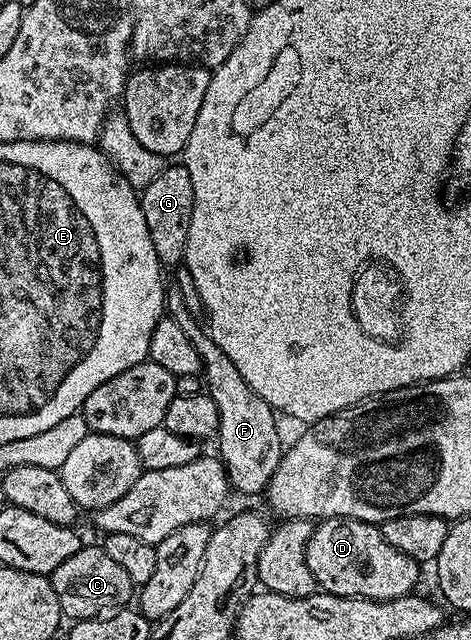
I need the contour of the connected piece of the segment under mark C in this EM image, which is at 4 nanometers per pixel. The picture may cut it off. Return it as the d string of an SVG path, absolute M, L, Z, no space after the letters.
M83 545L79 551L72 553L60 569L48 576L52 589L56 589L56 601L60 601L60 609L67 620L96 619L115 609L122 609L126 603L135 598L136 584L128 577L121 565L116 565L112 557L108 557L105 546L90 547Z

